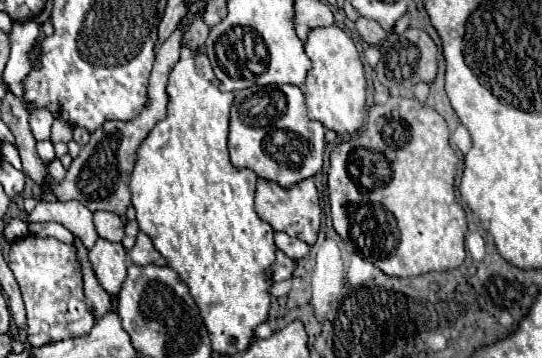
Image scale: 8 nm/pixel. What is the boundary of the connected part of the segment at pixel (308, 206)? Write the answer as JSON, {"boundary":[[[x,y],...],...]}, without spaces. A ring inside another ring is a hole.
{"boundary":[[[260,179],[256,189],[256,213],[260,215],[260,219],[270,223],[274,231],[282,231],[288,233],[290,237],[298,237],[308,245],[316,243],[322,211],[320,211],[320,197],[312,179],[304,179],[304,183],[296,183],[296,187],[290,187],[288,191],[276,187],[276,183],[268,183],[266,179]]]}

